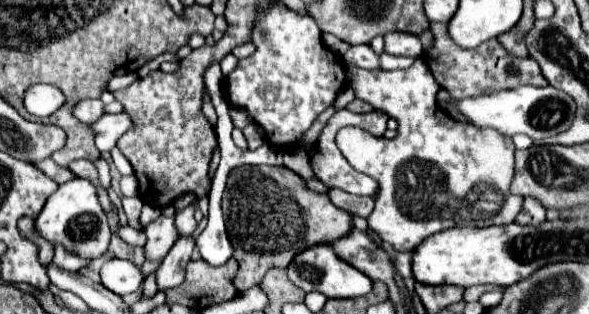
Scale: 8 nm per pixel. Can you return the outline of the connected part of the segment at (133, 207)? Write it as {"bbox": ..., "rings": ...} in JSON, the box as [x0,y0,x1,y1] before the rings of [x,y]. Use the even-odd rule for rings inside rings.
{"bbox":[121,196,143,230],"rings":[[[133,196],[133,198],[121,198],[121,204],[123,204],[123,212],[129,220],[129,224],[135,228],[135,230],[143,230],[139,226],[139,210],[143,208],[143,202],[139,200],[139,196]]]}

